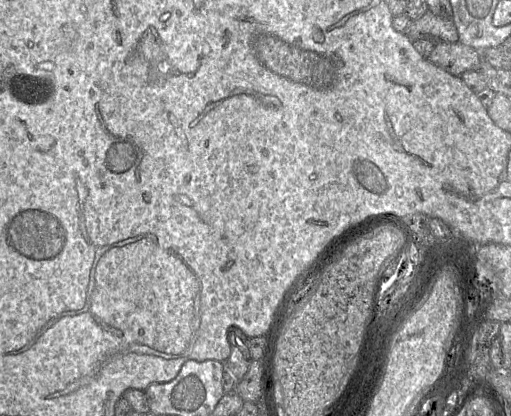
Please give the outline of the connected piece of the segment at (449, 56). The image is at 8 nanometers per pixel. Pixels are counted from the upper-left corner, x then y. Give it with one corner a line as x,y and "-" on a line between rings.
459,41
435,43
428,60
454,76
480,67
478,52

